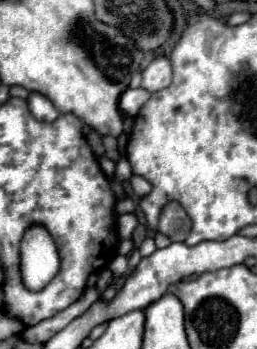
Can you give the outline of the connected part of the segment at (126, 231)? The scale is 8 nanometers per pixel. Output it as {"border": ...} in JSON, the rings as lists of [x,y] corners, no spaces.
{"border":[[[133,213],[121,214],[118,216],[118,221],[116,219],[116,232],[120,240],[129,239],[132,237],[132,233],[136,226],[138,225],[138,220]]]}

